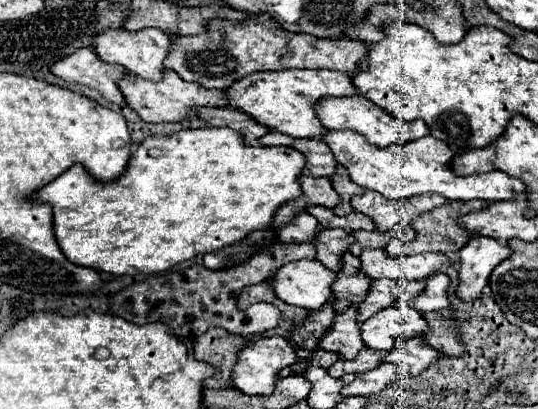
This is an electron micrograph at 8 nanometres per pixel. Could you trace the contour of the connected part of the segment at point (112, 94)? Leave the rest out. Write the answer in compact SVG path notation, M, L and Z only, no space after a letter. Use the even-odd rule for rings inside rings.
M78 49L72 55L66 55L50 65L50 71L64 81L88 85L100 91L108 101L126 105L122 93L118 91L118 79L122 79L124 69L112 63L102 63L92 49Z

